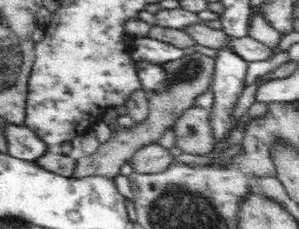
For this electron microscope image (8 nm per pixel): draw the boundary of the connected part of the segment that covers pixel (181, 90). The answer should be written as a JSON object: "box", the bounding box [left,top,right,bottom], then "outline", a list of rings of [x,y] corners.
{"box":[72,53,215,179],"outline":[[[192,53],[192,55],[185,55],[182,59],[168,61],[168,63],[162,64],[162,68],[164,68],[164,74],[166,74],[168,87],[165,87],[165,90],[161,92],[148,93],[149,111],[146,120],[135,122],[131,128],[119,127],[115,133],[111,133],[105,143],[98,146],[96,152],[79,158],[75,173],[72,175],[74,179],[96,177],[96,175],[115,178],[123,167],[122,165],[129,161],[141,147],[156,144],[160,137],[164,135],[164,131],[172,128],[173,123],[182,116],[184,111],[195,107],[197,97],[210,89],[215,73],[215,59],[208,57],[208,55],[202,55],[202,53]]]}

